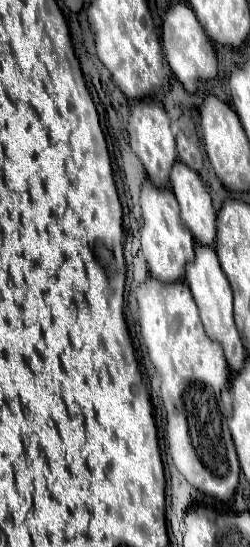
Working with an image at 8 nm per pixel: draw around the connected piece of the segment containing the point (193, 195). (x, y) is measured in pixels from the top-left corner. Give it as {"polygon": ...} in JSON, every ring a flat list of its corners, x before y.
{"polygon":[[175,161,171,171,171,189,181,207,181,219,201,245,213,245,217,237,213,201,201,177,185,163]]}

